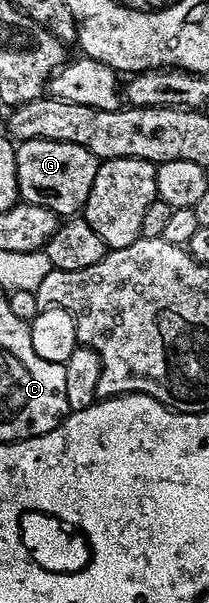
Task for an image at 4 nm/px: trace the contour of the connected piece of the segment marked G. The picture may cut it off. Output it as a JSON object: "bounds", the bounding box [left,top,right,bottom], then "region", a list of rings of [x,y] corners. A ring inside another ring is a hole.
{"bounds":[16,139,99,219],"region":[[[28,139],[17,142],[16,179],[21,200],[48,207],[59,219],[69,219],[86,208],[88,191],[96,179],[99,158],[76,143],[60,143],[56,139]]]}

